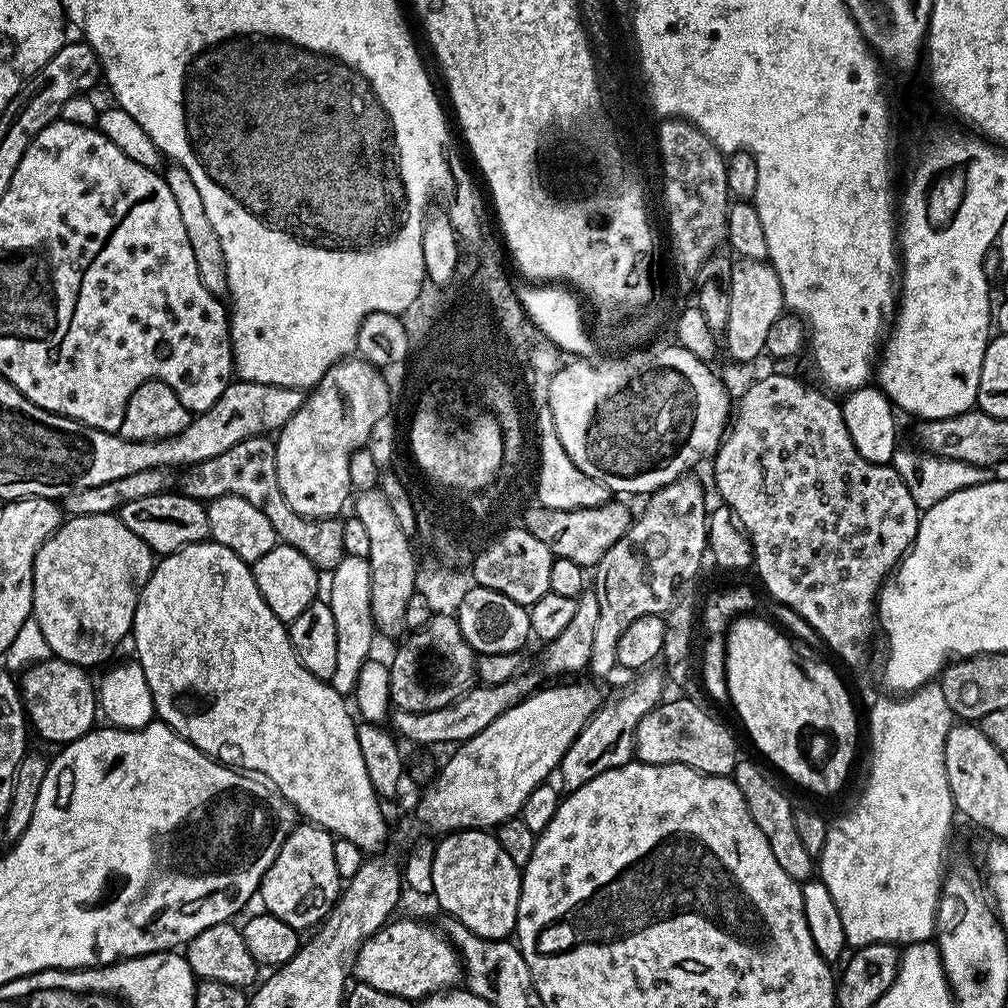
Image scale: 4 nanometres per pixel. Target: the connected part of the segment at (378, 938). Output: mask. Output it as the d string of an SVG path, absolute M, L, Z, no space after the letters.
M395 920L364 941L352 962L351 975L374 990L413 1002L419 1002L434 992L457 987L462 980L462 961L443 931L420 920Z

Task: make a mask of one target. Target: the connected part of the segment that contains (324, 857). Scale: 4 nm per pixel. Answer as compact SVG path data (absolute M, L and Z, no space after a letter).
M311 822L297 823L292 833L282 842L282 850L274 858L274 862L266 870L258 889L258 900L261 900L263 911L274 918L282 918L286 926L294 926L297 930L315 929L323 922L329 912L336 907L342 895L342 881L338 874L338 866L334 866L334 837L331 832L319 828Z

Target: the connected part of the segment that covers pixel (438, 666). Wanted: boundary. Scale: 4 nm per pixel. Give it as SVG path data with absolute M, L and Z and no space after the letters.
M433 615L423 628L417 628L412 637L390 660L388 681L392 691L392 704L411 712L429 712L446 707L464 696L474 687L477 679L477 661L471 646L462 636L455 615Z

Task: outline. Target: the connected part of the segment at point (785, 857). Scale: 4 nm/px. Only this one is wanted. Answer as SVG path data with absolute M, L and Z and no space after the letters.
M737 759L734 779L738 790L742 790L742 798L746 798L746 810L750 810L750 818L758 822L758 830L766 834L766 842L770 842L770 850L774 858L790 878L797 882L813 879L814 857L806 846L802 846L802 838L798 838L798 830L794 826L794 804L788 801L788 796L755 764L752 760Z

